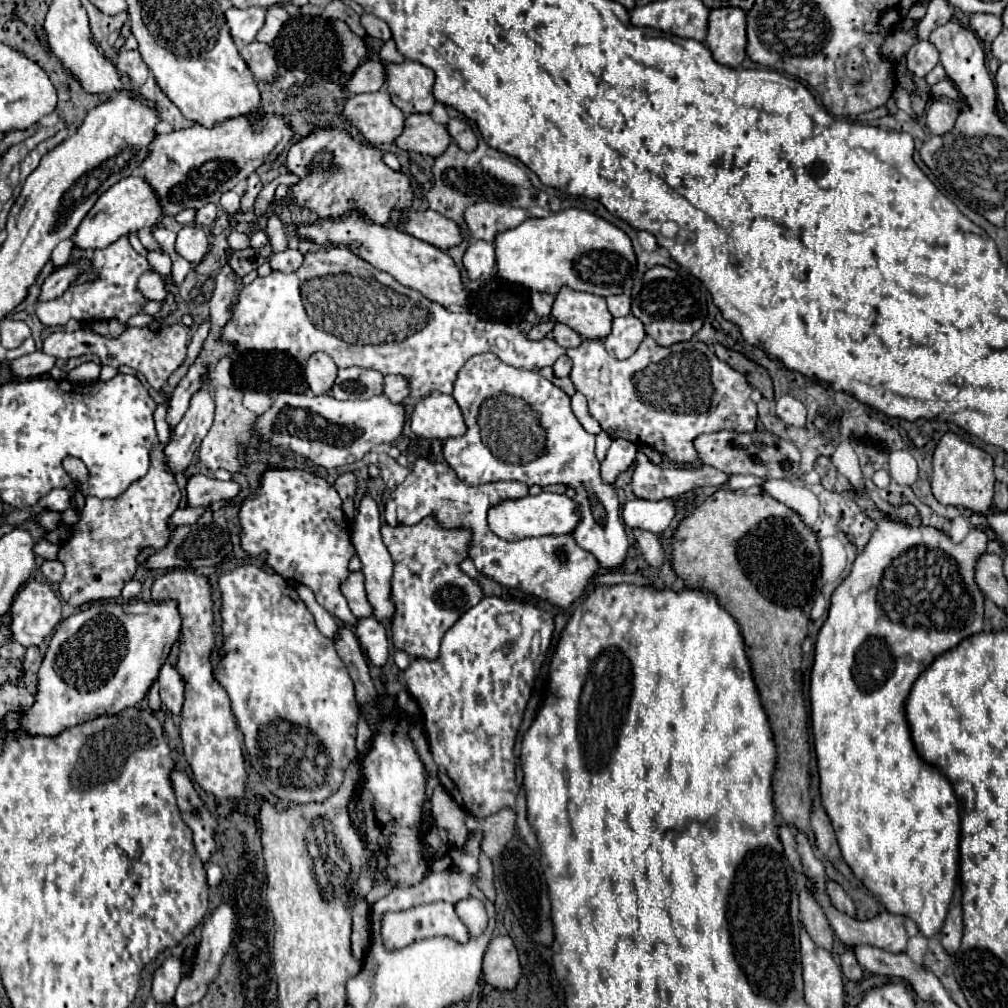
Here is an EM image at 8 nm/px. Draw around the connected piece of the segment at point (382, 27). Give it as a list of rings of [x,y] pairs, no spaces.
[[[364,13],[364,15],[362,15],[362,25],[364,25],[364,29],[368,31],[370,37],[378,37],[378,39],[384,39],[384,41],[388,41],[388,39],[392,37],[390,27],[388,27],[382,19],[378,19],[376,15]]]

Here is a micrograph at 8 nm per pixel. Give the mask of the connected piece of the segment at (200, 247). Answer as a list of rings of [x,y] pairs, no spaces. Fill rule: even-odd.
[[[184,225],[178,233],[176,253],[190,263],[200,263],[206,251],[208,251],[208,237],[204,229],[196,225]]]

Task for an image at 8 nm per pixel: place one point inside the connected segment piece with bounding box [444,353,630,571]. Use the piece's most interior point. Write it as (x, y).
(502, 444)

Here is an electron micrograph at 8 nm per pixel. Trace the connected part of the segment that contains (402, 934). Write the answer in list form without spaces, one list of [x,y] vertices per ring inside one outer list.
[[[446,901],[420,905],[420,907],[408,909],[408,911],[386,913],[382,919],[382,939],[384,939],[384,945],[388,949],[402,949],[418,939],[428,939],[434,935],[448,935],[452,939],[458,939],[460,943],[466,943],[466,939],[470,939],[466,925],[458,919],[458,915],[454,911],[454,905],[450,905]]]

